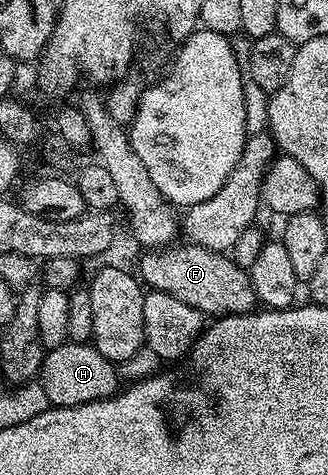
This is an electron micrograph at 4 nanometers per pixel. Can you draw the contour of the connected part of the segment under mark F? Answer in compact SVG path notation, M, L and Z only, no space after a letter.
M186 242L185 247L170 245L149 249L138 261L136 270L146 288L169 293L187 306L201 310L206 317L247 315L258 306L257 294L249 280L248 270L241 268L228 254L198 247Z

